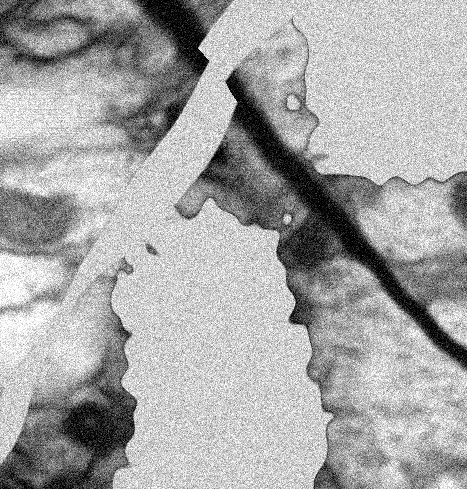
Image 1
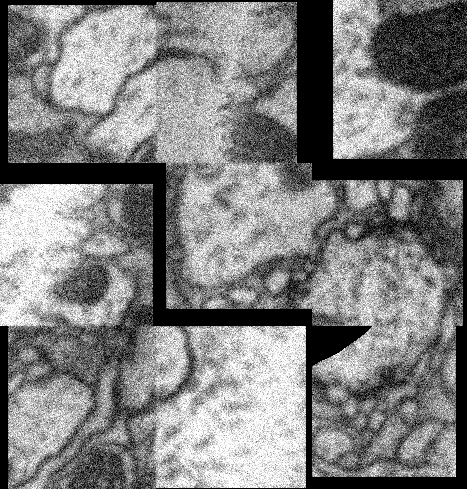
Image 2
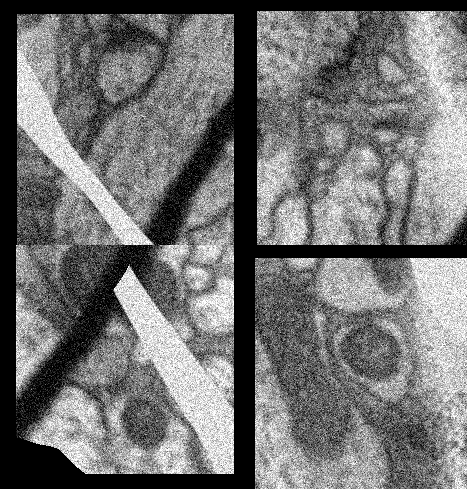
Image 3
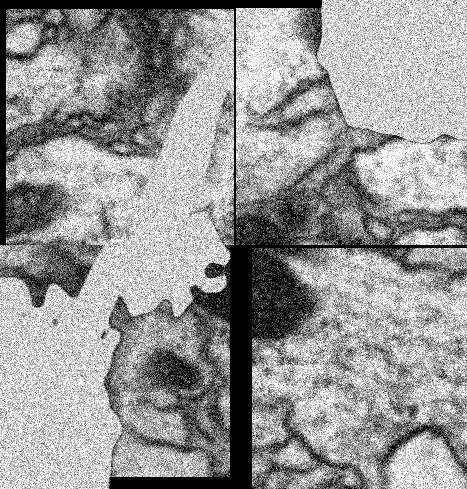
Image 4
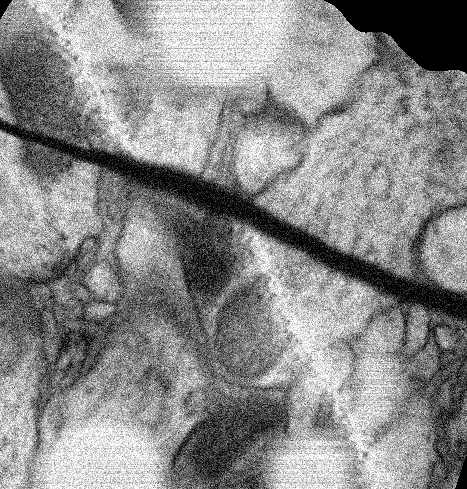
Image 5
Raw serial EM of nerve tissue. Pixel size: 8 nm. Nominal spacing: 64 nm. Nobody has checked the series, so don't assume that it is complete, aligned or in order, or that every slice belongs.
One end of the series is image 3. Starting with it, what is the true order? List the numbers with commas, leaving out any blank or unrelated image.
3, 1, 5, 2, 4

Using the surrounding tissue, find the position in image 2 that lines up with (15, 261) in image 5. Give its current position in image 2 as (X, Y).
(421, 258)

